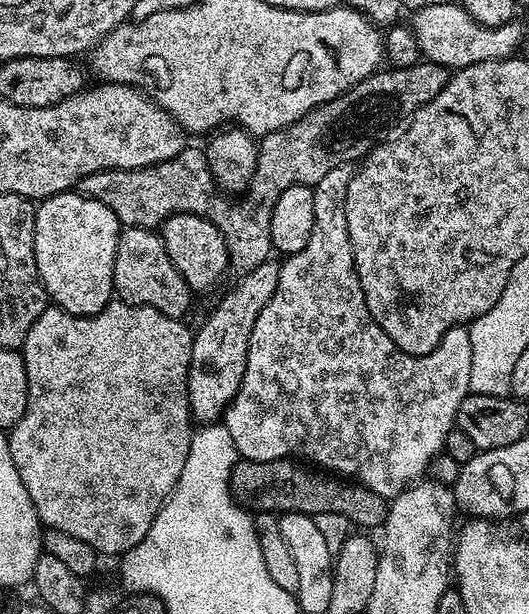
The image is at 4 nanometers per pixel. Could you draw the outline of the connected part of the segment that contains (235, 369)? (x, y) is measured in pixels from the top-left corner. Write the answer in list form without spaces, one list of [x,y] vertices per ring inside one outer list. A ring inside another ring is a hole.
[[[268,260],[257,264],[257,268],[247,274],[238,275],[239,283],[216,304],[215,311],[204,320],[203,327],[194,331],[187,387],[189,408],[196,423],[218,423],[226,414],[233,396],[237,396],[249,352],[249,336],[253,336],[253,324],[257,324],[257,316],[261,316],[261,308],[265,308],[273,292],[277,292],[279,267],[278,261]]]

